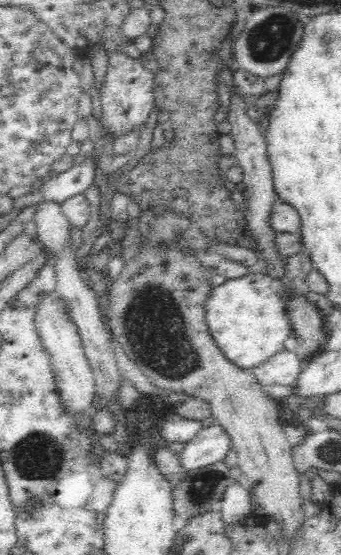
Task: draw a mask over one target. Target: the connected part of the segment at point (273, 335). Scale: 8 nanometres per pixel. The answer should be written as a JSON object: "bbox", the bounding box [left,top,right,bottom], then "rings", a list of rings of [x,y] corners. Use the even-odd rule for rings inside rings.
{"bbox":[205,270,292,370],"rings":[[[256,270],[213,288],[205,304],[205,322],[227,359],[251,370],[283,349],[292,332],[277,286],[267,274]]]}

